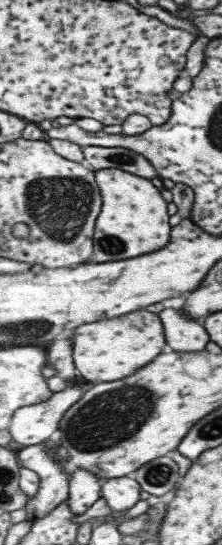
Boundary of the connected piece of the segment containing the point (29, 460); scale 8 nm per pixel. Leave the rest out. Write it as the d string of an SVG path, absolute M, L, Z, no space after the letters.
M44 440L42 443L24 446L16 451L19 467L36 473L39 488L34 498L25 505L26 520L32 521L46 515L68 498L69 477L63 467L45 450L47 447L58 449L66 455L59 442Z

